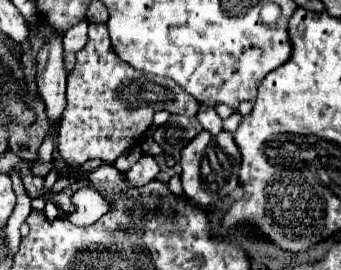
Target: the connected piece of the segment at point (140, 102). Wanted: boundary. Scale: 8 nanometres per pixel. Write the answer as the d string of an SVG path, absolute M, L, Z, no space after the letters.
M106 24L88 26L88 42L76 53L74 70L68 74L66 94L68 106L66 116L60 118L58 156L68 166L82 166L92 158L112 164L120 154L130 150L134 142L138 144L144 132L152 126L152 116L158 110L184 116L196 116L200 110L200 104L172 78L150 76L122 64L122 60L118 60L110 48Z

